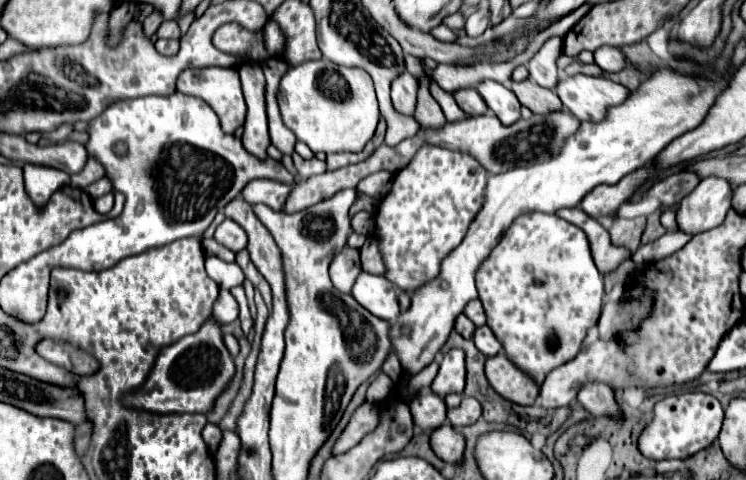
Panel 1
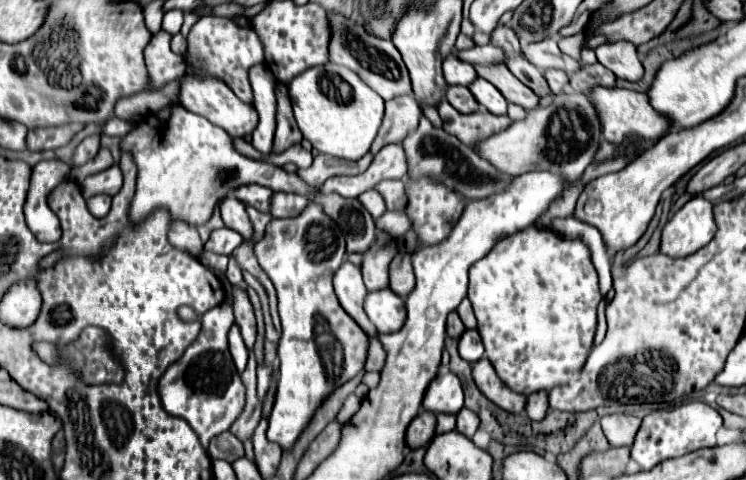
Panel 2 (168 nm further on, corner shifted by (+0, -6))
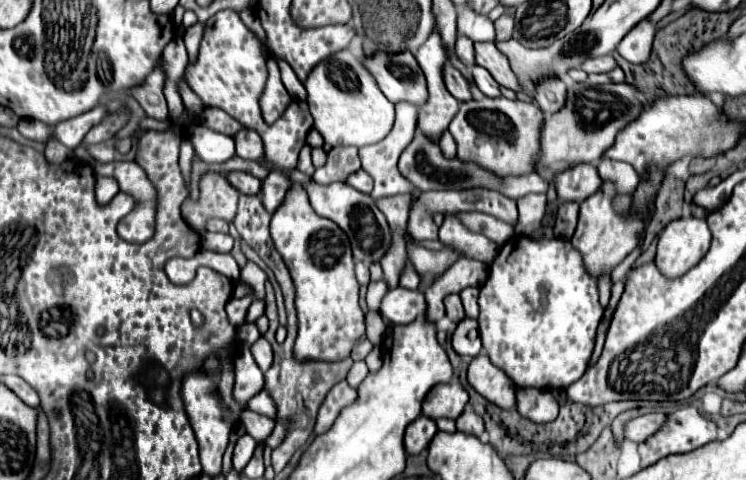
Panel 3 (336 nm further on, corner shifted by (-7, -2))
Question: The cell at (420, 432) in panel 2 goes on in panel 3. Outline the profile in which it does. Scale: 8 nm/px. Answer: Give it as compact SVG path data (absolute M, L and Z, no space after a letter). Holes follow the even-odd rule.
M419 416L405 430L405 438L403 438L405 452L407 454L419 454L419 452L423 452L429 446L431 438L435 436L435 432L437 432L435 422L431 418L427 418L427 416Z

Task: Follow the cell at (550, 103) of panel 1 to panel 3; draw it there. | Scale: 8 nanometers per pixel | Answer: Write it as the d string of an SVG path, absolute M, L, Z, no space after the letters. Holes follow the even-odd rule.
M477 42L475 44L475 64L479 62L479 66L483 66L485 70L489 70L489 74L501 84L507 86L515 92L519 92L519 82L517 76L513 74L509 60L505 58L505 54L501 54L497 50L497 46L493 42Z

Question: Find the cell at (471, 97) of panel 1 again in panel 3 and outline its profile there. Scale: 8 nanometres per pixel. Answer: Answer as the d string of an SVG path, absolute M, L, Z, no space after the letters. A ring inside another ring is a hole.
M445 64L443 70L443 78L445 78L445 86L447 90L459 100L459 102L467 102L471 100L471 90L469 90L469 82L461 76L461 72L457 68L453 68L451 64Z

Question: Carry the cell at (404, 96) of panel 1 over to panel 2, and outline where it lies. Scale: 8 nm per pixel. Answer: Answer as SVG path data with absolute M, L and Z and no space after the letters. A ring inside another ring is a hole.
M414 94L398 96L386 102L384 120L378 130L378 136L372 144L372 152L378 152L386 144L402 142L406 134L410 134L414 128L418 128L418 120L422 116L422 108L418 106L418 100Z

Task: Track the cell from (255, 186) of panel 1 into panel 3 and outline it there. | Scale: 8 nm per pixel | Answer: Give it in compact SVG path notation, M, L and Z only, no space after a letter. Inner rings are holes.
M233 170L227 174L227 180L241 194L259 194L259 190L261 190L261 180L257 180L255 176L251 176L247 172L235 172Z

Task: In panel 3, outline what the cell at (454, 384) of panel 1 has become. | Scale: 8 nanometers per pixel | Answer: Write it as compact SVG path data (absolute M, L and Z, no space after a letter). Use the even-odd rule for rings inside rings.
M453 380L449 384L437 384L429 390L429 394L423 400L423 414L433 420L437 418L455 420L463 412L467 400L469 396L459 382Z

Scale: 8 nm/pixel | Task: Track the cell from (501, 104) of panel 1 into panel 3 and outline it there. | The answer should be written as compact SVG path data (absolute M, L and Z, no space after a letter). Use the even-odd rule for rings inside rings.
M473 66L473 68L471 68L471 74L473 74L473 80L475 80L477 88L479 88L485 96L491 96L491 98L501 96L501 92L499 92L499 84L493 80L493 76L491 76L485 68L481 68L481 66Z

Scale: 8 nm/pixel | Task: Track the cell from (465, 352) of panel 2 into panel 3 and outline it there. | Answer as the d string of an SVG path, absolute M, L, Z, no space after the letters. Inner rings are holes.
M463 318L453 336L451 336L451 346L459 356L477 356L481 352L481 338L479 338L479 330L477 330L477 320L471 318Z

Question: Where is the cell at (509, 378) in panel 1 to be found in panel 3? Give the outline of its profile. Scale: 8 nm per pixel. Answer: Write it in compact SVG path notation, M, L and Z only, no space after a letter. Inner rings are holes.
M479 354L467 368L467 382L489 402L503 410L515 408L515 384L491 364L487 354Z

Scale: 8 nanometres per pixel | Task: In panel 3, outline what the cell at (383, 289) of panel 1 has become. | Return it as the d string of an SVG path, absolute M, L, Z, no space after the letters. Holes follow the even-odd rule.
M397 286L395 290L389 290L381 302L381 316L389 318L393 324L411 324L425 312L427 300L419 290Z

